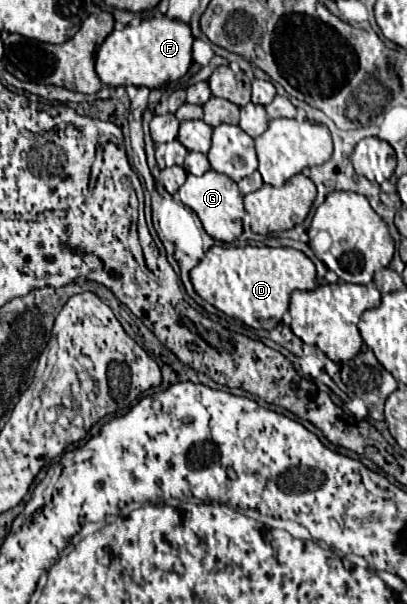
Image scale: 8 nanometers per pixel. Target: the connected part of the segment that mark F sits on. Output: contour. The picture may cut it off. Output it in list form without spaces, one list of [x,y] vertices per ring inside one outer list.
[[[169,17],[145,19],[139,25],[127,25],[121,31],[113,31],[103,45],[97,49],[95,69],[105,85],[143,85],[143,87],[163,87],[169,81],[181,79],[191,65],[191,45],[193,35],[187,23],[179,23]]]

